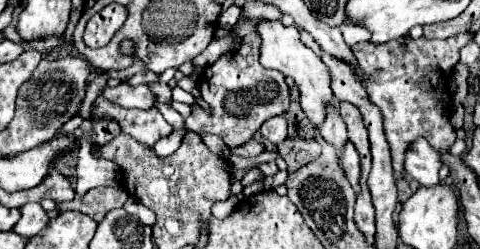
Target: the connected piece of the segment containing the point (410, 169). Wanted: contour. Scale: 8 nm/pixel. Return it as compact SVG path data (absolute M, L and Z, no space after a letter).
M425 140L411 144L405 156L407 176L417 180L421 186L439 184L439 156L433 154L433 148Z

